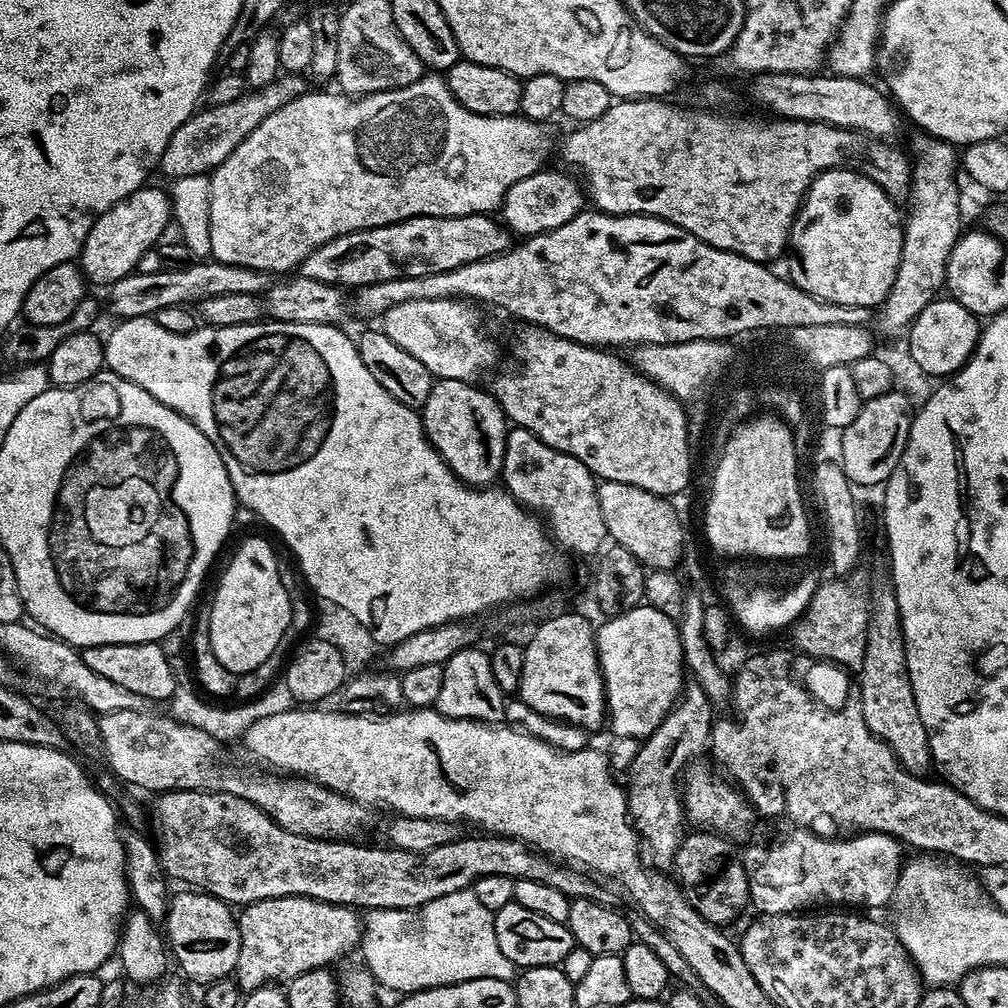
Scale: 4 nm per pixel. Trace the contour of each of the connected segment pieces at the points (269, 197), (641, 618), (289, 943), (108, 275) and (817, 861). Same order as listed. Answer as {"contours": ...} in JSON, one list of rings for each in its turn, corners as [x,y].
{"contours":[[[[425,74],[419,80],[410,82],[401,88],[392,88],[389,92],[375,92],[369,96],[353,98],[339,90],[333,92],[315,92],[309,90],[304,92],[298,98],[294,98],[290,102],[286,102],[286,106],[278,106],[278,110],[274,110],[274,114],[270,114],[270,118],[266,118],[266,122],[262,122],[262,126],[258,126],[246,137],[240,145],[234,150],[234,154],[230,154],[230,158],[226,158],[226,162],[222,162],[217,166],[216,171],[211,173],[212,185],[210,186],[210,250],[212,251],[211,259],[218,264],[229,264],[230,266],[246,266],[254,270],[262,270],[269,274],[288,274],[293,270],[299,269],[300,263],[304,261],[315,248],[322,246],[326,242],[330,242],[334,238],[338,238],[342,234],[350,234],[358,230],[366,230],[367,228],[381,228],[387,224],[397,224],[403,220],[410,218],[418,218],[419,216],[469,216],[470,214],[492,214],[504,203],[504,196],[516,182],[532,175],[542,168],[544,159],[548,156],[548,151],[552,148],[552,136],[547,132],[545,125],[538,121],[528,120],[521,114],[514,116],[487,116],[486,114],[474,114],[474,110],[466,110],[466,106],[462,106],[462,102],[458,102],[458,98],[454,98],[454,94],[450,94],[447,79],[440,74]]],[[[646,603],[634,610],[626,610],[626,614],[609,616],[603,622],[604,625],[596,628],[596,653],[604,679],[606,724],[609,729],[612,727],[614,735],[621,736],[624,740],[640,742],[644,737],[654,734],[654,730],[658,730],[668,711],[676,705],[676,700],[685,686],[686,669],[680,629],[677,621]]],[[[308,896],[266,898],[239,909],[240,949],[234,979],[241,989],[287,982],[306,970],[327,968],[361,943],[362,916],[345,904],[327,904]]],[[[145,186],[134,194],[122,196],[118,203],[110,206],[90,223],[90,234],[78,257],[80,269],[89,281],[103,286],[111,286],[122,277],[136,271],[138,260],[151,248],[160,243],[160,235],[170,228],[172,201],[169,193],[160,188]]],[[[792,830],[789,836],[781,838],[777,844],[752,844],[749,843],[743,849],[742,855],[744,857],[744,869],[746,870],[746,878],[748,879],[748,899],[751,907],[757,913],[765,916],[773,916],[774,914],[786,914],[787,912],[794,912],[797,914],[803,913],[805,910],[816,910],[821,906],[856,906],[852,904],[861,904],[861,909],[872,910],[868,908],[880,908],[883,904],[888,904],[892,900],[892,895],[897,895],[898,885],[900,883],[900,874],[902,865],[905,863],[906,853],[905,845],[901,844],[899,840],[895,840],[892,836],[887,836],[881,832],[861,832],[859,834],[852,834],[849,840],[840,840],[844,838],[829,838],[824,834],[817,834],[811,830]]]]}

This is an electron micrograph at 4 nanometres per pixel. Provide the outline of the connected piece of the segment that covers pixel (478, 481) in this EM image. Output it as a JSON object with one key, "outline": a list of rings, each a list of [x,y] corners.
{"outline":[[[436,380],[422,409],[424,433],[436,448],[436,452],[450,466],[459,480],[469,486],[492,486],[501,479],[500,467],[504,461],[509,421],[491,391],[475,388],[475,383],[466,380]]]}

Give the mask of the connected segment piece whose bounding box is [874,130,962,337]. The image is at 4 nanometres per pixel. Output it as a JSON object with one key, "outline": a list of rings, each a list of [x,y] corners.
{"outline":[[[923,130],[913,131],[913,136],[909,138],[908,144],[912,147],[910,151],[912,164],[912,179],[910,181],[910,201],[912,209],[906,212],[904,225],[904,241],[902,242],[902,254],[900,255],[900,265],[896,271],[894,282],[890,286],[890,294],[879,305],[875,313],[874,328],[877,333],[884,336],[903,337],[908,329],[912,327],[912,321],[926,310],[926,306],[931,300],[937,299],[945,287],[946,266],[950,258],[950,250],[962,234],[960,228],[960,192],[956,189],[956,172],[958,176],[958,152],[953,145],[946,140],[939,140],[936,136]]]}

